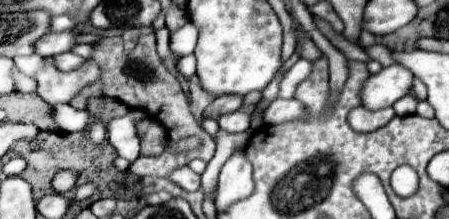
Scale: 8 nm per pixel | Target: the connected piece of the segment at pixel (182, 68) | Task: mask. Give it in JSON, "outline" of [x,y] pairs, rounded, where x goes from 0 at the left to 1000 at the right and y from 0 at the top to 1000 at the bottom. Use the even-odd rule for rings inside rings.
{"outline":[[[416,251],[416,260],[403,260],[399,288],[394,288],[394,315],[403,342],[412,352],[425,352],[434,342],[434,260],[430,251]]]}

